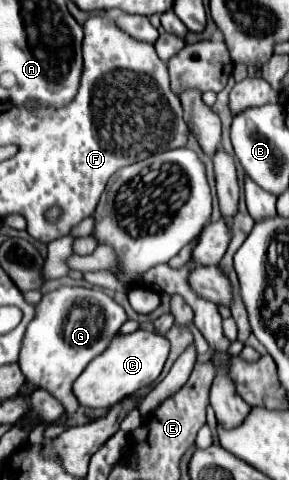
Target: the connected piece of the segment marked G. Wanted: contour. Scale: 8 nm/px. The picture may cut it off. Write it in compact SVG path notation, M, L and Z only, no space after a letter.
M60 287L46 293L36 305L36 315L22 341L18 363L24 377L38 387L48 389L64 405L66 413L76 411L78 399L72 393L72 383L84 367L108 347L126 319L124 309L100 289Z

